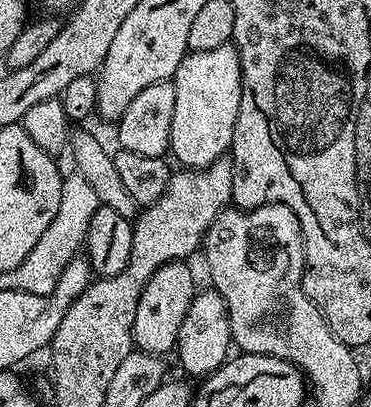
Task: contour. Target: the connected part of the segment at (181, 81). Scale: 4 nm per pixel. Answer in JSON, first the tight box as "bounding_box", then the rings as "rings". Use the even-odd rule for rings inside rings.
{"bounding_box":[169,44,242,170],"rings":[[[227,44],[212,52],[186,53],[173,76],[176,108],[172,108],[169,153],[179,167],[201,170],[229,151],[242,95],[242,69],[238,51]]]}

